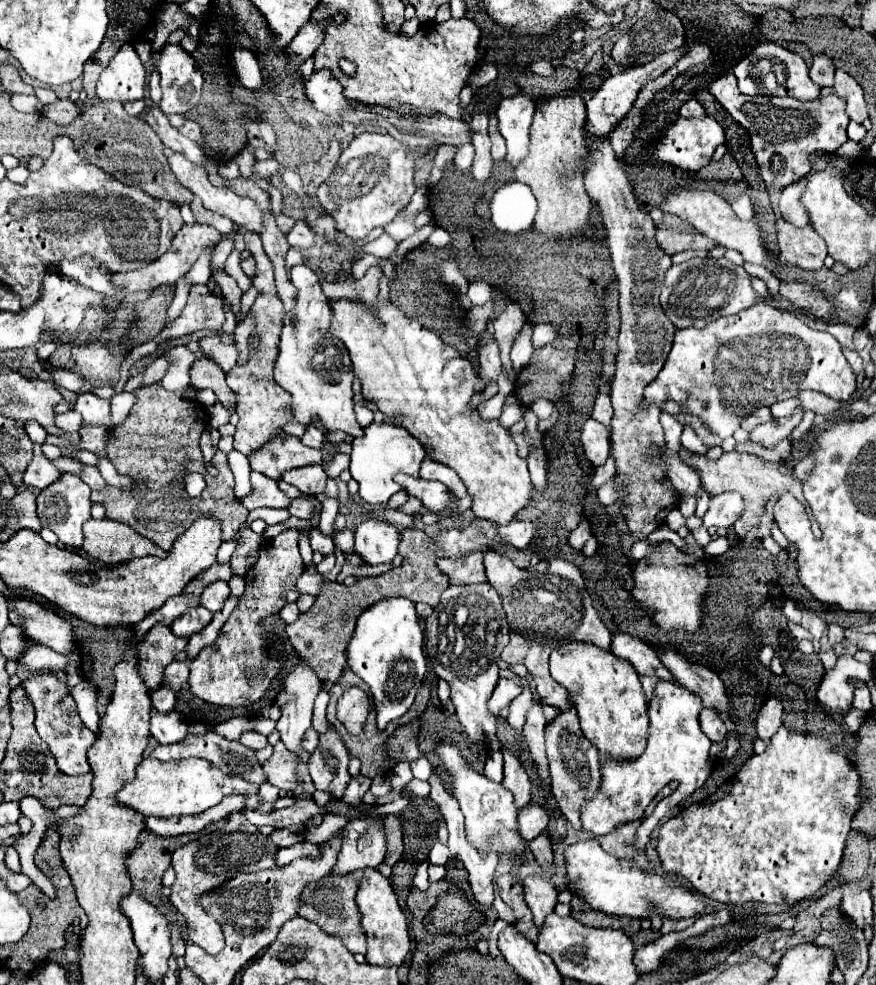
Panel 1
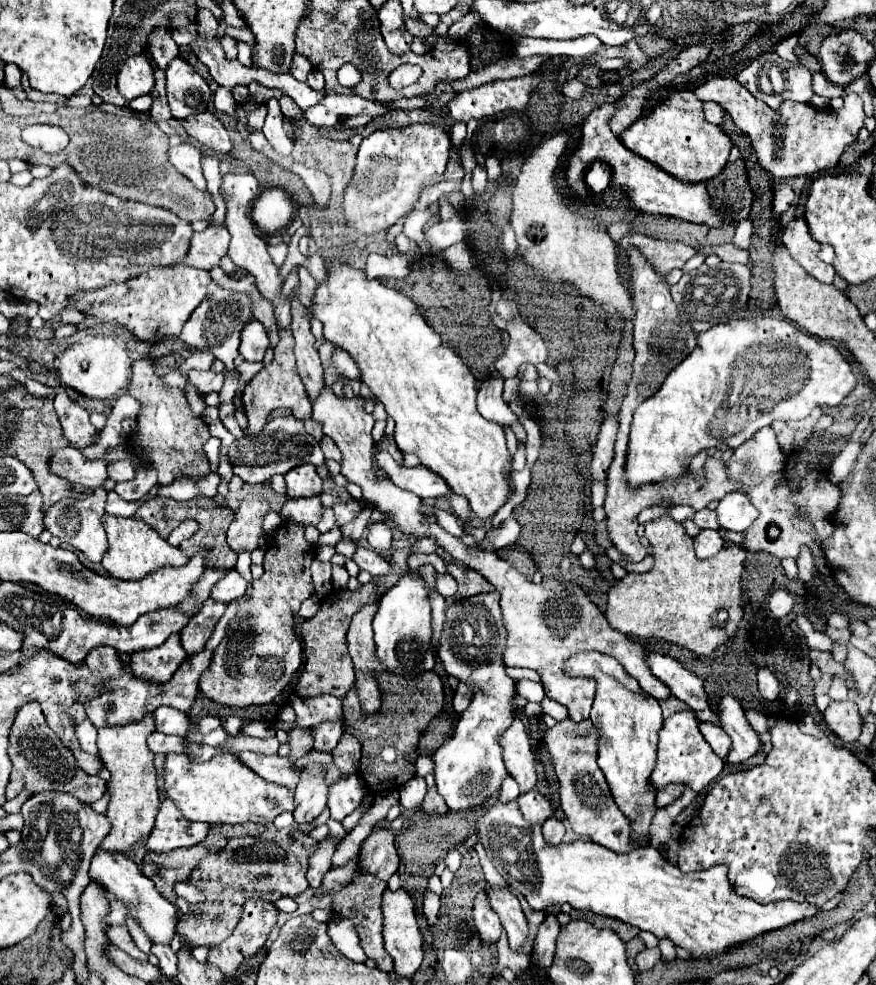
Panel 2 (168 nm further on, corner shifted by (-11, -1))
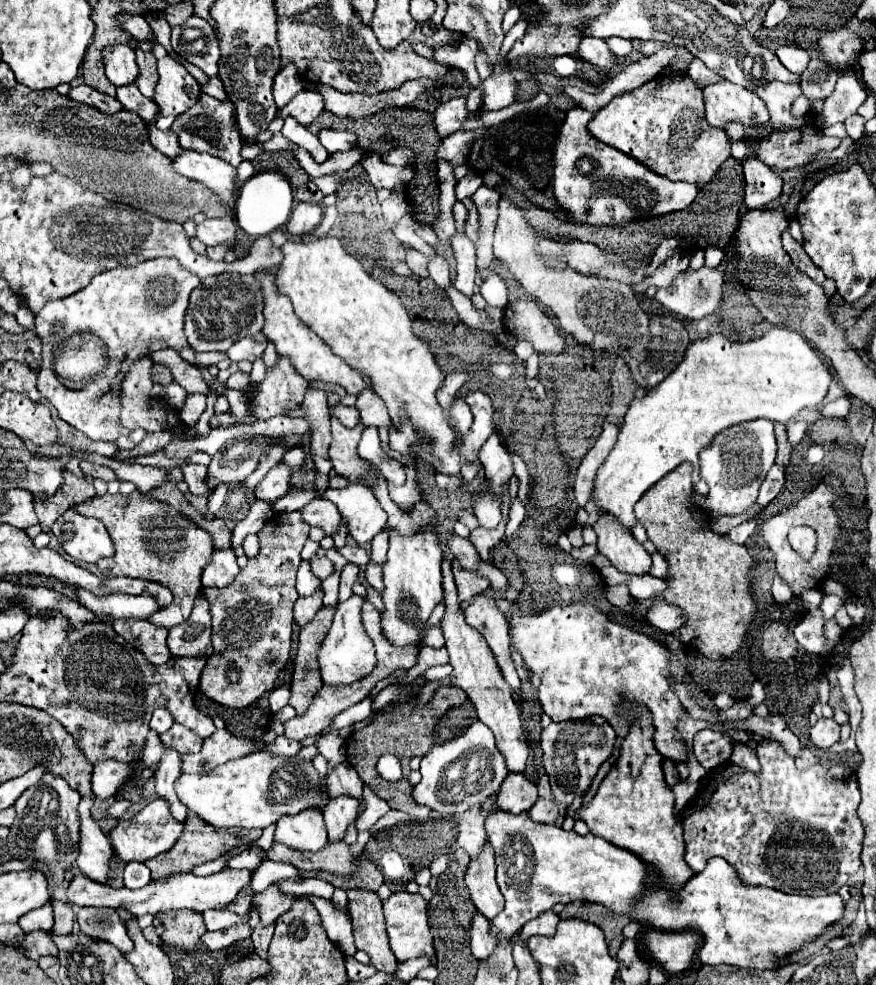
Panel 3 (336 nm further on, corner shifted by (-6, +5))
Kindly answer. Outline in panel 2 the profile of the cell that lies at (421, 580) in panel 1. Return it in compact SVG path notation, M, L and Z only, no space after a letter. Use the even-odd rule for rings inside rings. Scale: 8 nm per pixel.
M373 577L373 581L361 585L357 591L333 591L329 593L317 611L315 617L303 621L301 625L301 639L303 639L303 651L305 651L305 669L297 683L297 695L317 697L317 695L335 695L339 699L345 697L345 693L355 685L355 667L351 663L351 655L347 651L347 627L357 611L361 611L365 605L377 603L383 593L377 591L379 579Z

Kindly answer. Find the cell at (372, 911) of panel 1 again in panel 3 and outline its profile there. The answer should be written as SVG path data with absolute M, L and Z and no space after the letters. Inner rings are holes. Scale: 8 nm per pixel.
M406 891L392 893L384 903L384 917L386 917L386 931L390 937L390 949L398 961L408 961L414 957L428 957L430 963L436 963L436 951L432 945L432 933L428 925L428 909L426 901L420 895L410 895Z

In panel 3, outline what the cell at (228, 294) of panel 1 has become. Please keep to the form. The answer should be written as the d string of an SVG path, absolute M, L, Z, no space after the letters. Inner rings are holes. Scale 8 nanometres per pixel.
M262 333L254 337L244 337L242 341L236 341L226 353L230 361L256 361L262 357L262 351L266 349L268 341Z

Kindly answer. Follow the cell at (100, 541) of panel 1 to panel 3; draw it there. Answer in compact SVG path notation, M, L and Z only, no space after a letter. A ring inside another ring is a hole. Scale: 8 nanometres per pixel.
M134 491L128 497L120 493L96 495L82 505L72 505L70 509L78 511L80 515L94 517L106 525L114 541L116 555L110 559L100 559L96 563L104 577L140 577L172 589L174 603L168 609L162 609L160 615L150 615L148 619L152 625L170 629L190 617L194 599L202 589L202 569L210 561L214 547L212 537L202 527L190 523L182 511L160 503L158 499L146 497L140 491Z

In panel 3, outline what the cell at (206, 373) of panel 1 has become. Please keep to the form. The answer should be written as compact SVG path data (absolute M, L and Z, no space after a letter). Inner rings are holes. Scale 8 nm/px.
M162 349L162 351L152 353L150 359L152 359L152 363L156 363L156 365L168 367L170 373L172 373L172 379L174 379L180 387L184 387L188 393L206 393L206 391L208 391L208 385L206 385L206 381L202 379L200 371L198 371L194 365L190 365L188 361L184 361L176 351L172 351L172 349Z

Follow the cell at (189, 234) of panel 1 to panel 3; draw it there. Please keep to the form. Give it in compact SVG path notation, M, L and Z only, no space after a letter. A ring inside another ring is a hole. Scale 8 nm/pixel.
M206 219L196 227L196 237L204 245L234 245L236 223L232 219Z

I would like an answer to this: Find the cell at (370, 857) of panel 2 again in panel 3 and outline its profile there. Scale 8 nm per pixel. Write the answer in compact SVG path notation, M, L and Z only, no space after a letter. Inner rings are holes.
M364 855L360 857L360 869L348 877L334 877L326 871L318 871L318 875L314 875L318 879L324 879L328 883L332 883L336 889L370 889L370 891L378 891L378 887L382 885L382 873L378 871L378 867L374 867L372 861L368 861Z

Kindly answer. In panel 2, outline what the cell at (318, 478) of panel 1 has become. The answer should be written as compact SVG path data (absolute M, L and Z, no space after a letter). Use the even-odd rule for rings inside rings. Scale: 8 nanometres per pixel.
M299 465L285 475L289 497L319 497L323 481L313 465Z

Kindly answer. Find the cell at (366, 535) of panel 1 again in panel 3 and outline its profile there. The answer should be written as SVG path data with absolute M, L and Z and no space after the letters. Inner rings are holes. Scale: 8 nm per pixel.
M348 485L338 491L328 489L324 497L338 507L348 525L348 535L354 537L358 545L370 543L372 537L386 525L386 513L380 509L372 489L366 485Z

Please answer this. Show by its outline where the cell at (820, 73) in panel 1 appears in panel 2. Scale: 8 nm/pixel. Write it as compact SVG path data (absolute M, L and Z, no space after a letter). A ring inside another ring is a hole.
M813 73L813 91L815 91L817 95L829 97L829 99L833 99L833 97L843 97L843 93L845 93L841 85L831 83L823 73Z

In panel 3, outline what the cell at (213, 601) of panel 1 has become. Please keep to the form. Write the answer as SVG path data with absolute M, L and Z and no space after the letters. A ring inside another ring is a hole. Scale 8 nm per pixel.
M214 549L210 563L202 571L202 585L204 587L228 587L236 579L238 571L240 567L236 563L234 549Z

